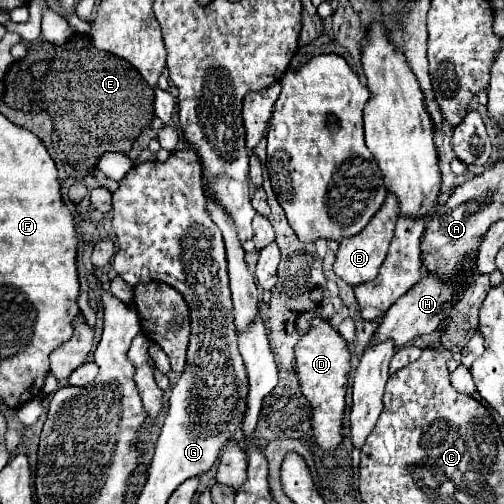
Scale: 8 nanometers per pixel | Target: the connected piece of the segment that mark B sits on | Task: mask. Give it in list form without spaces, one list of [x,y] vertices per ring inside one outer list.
[[[388,194],[382,208],[374,214],[374,218],[368,222],[368,226],[362,232],[358,232],[352,238],[340,240],[340,248],[336,252],[336,262],[334,262],[334,272],[344,282],[348,282],[350,286],[356,286],[362,282],[370,282],[378,274],[386,246],[388,246],[388,240],[392,238],[392,232],[394,232],[396,218],[398,218],[398,200],[396,200],[396,196]]]

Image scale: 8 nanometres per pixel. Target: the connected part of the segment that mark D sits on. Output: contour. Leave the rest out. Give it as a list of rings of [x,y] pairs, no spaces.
[[[322,318],[312,320],[312,328],[300,338],[294,348],[296,354],[296,374],[300,380],[302,394],[312,406],[312,432],[314,440],[324,450],[334,450],[344,440],[342,420],[344,420],[344,396],[350,374],[350,350],[346,340]]]

